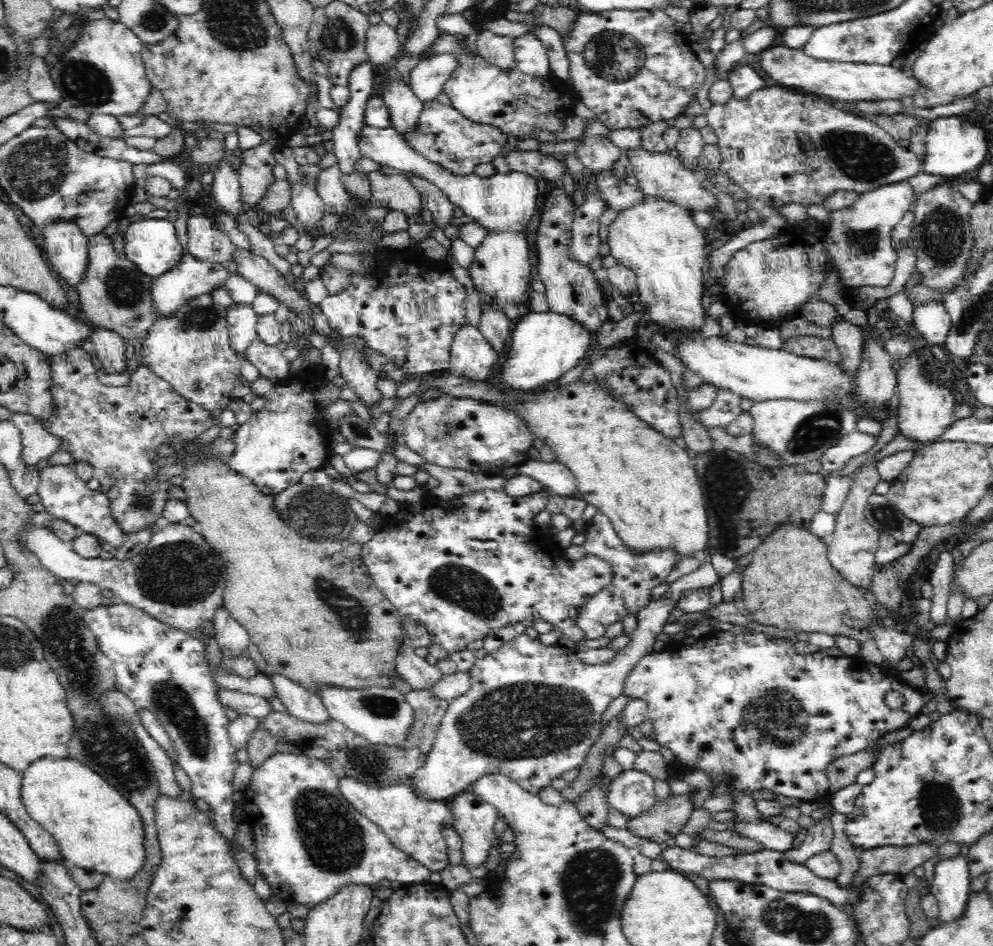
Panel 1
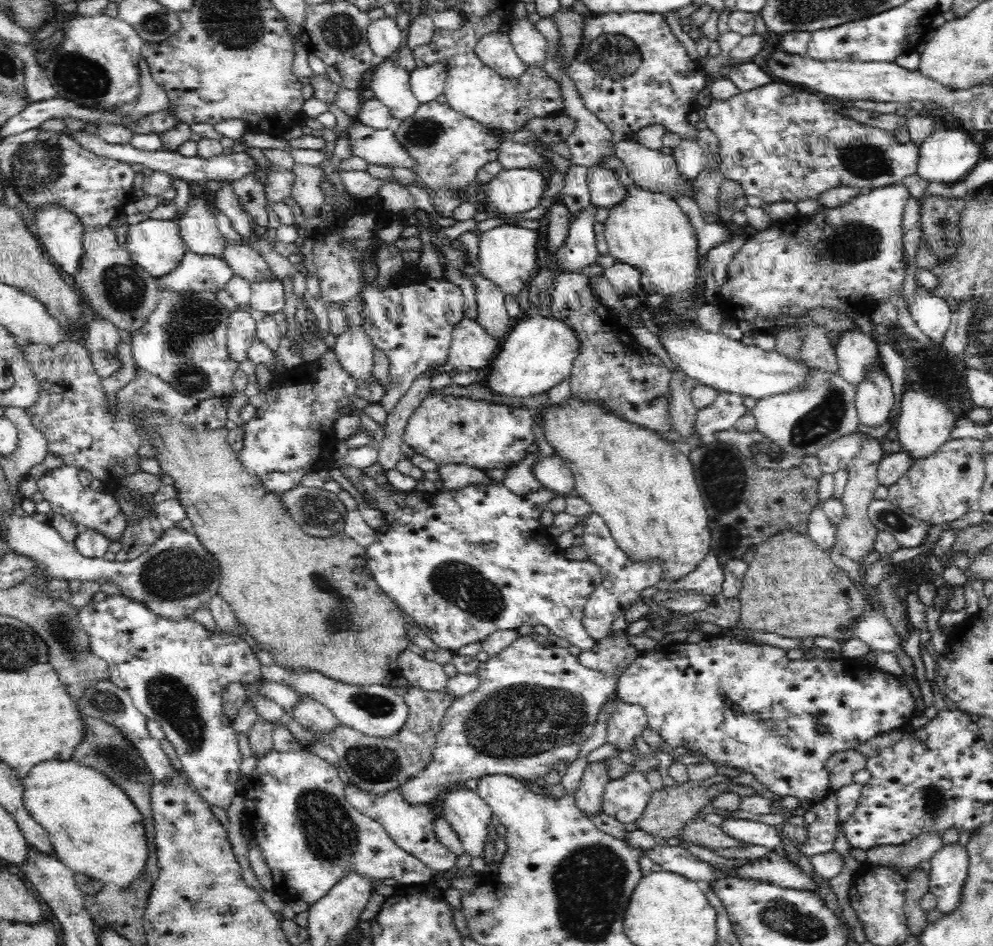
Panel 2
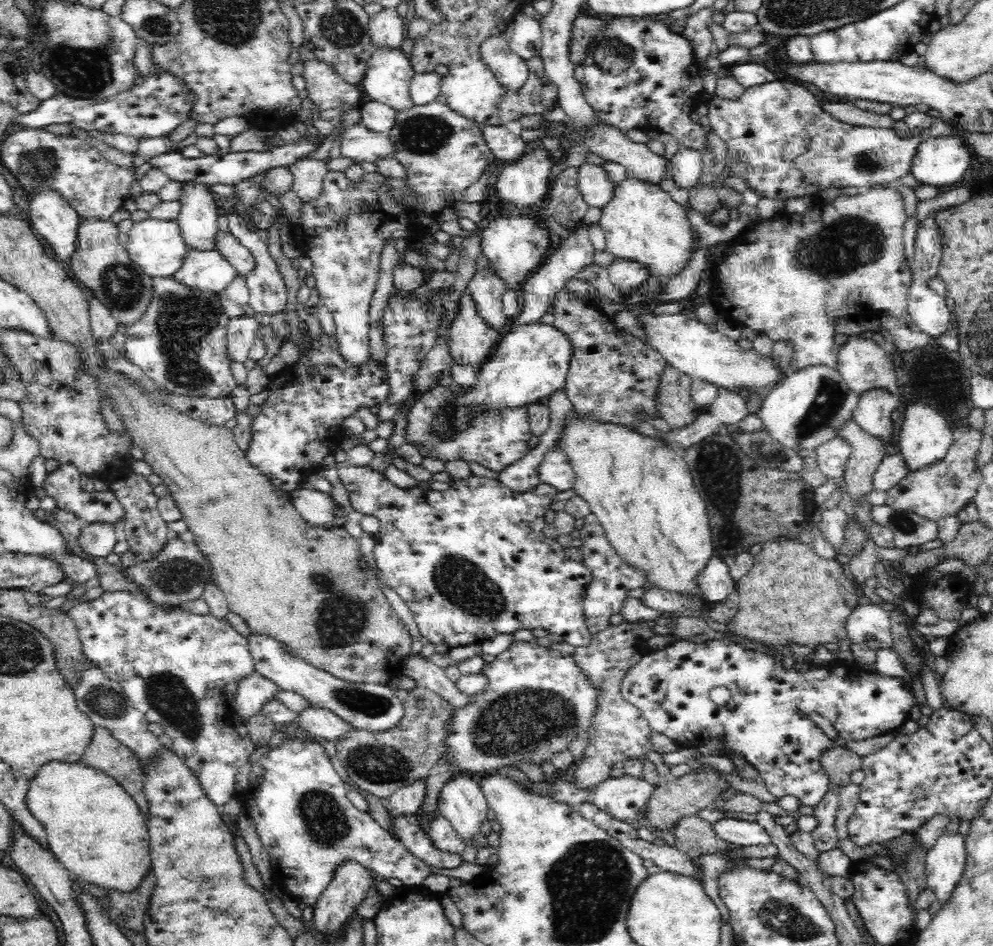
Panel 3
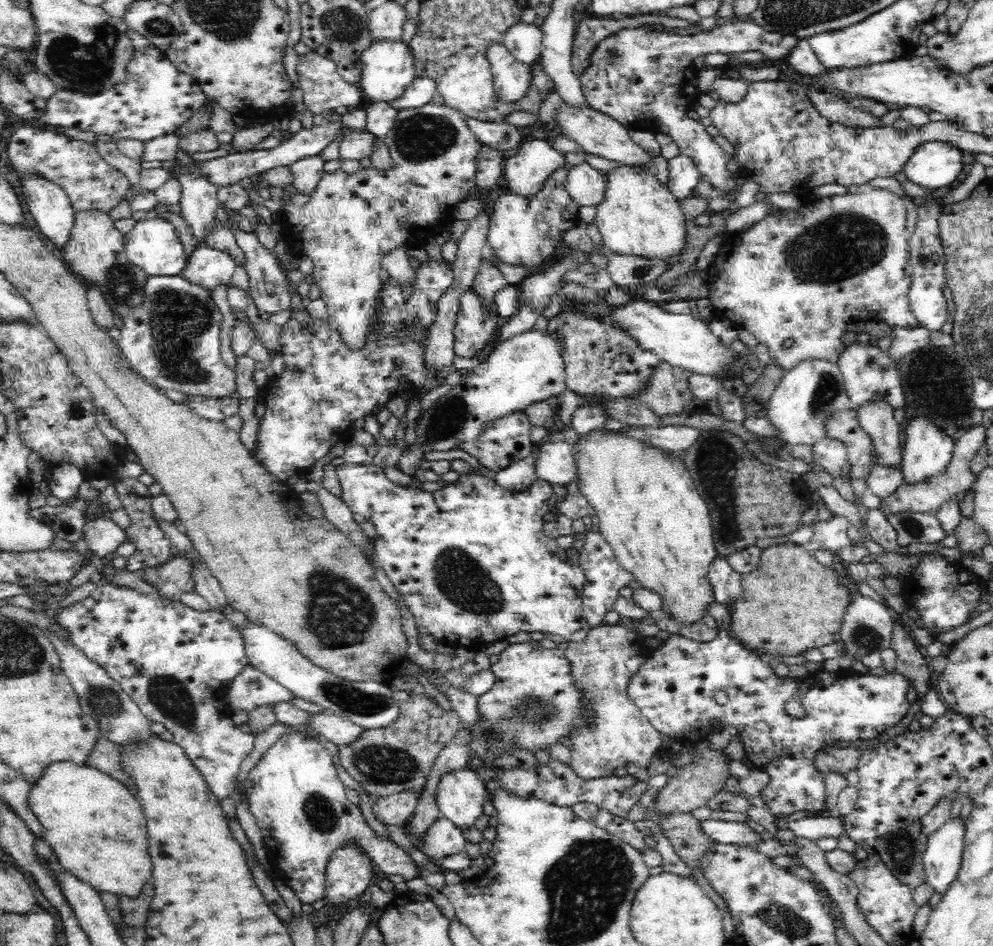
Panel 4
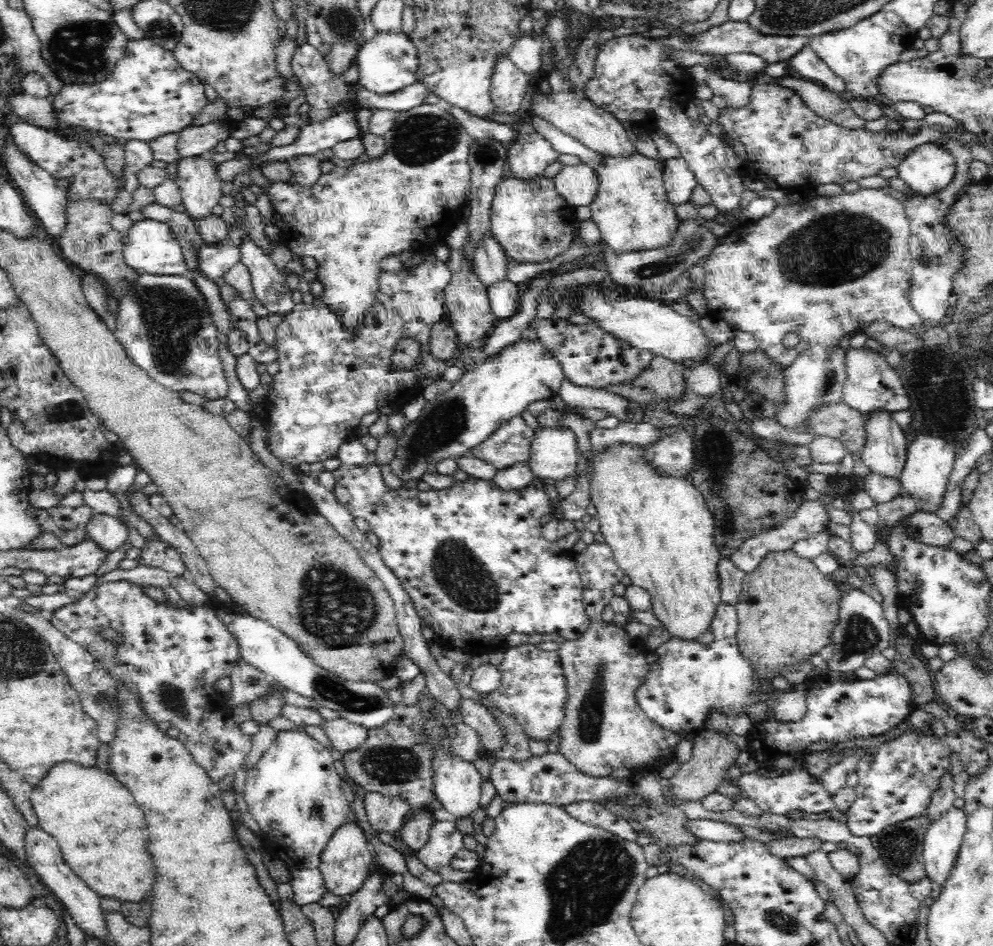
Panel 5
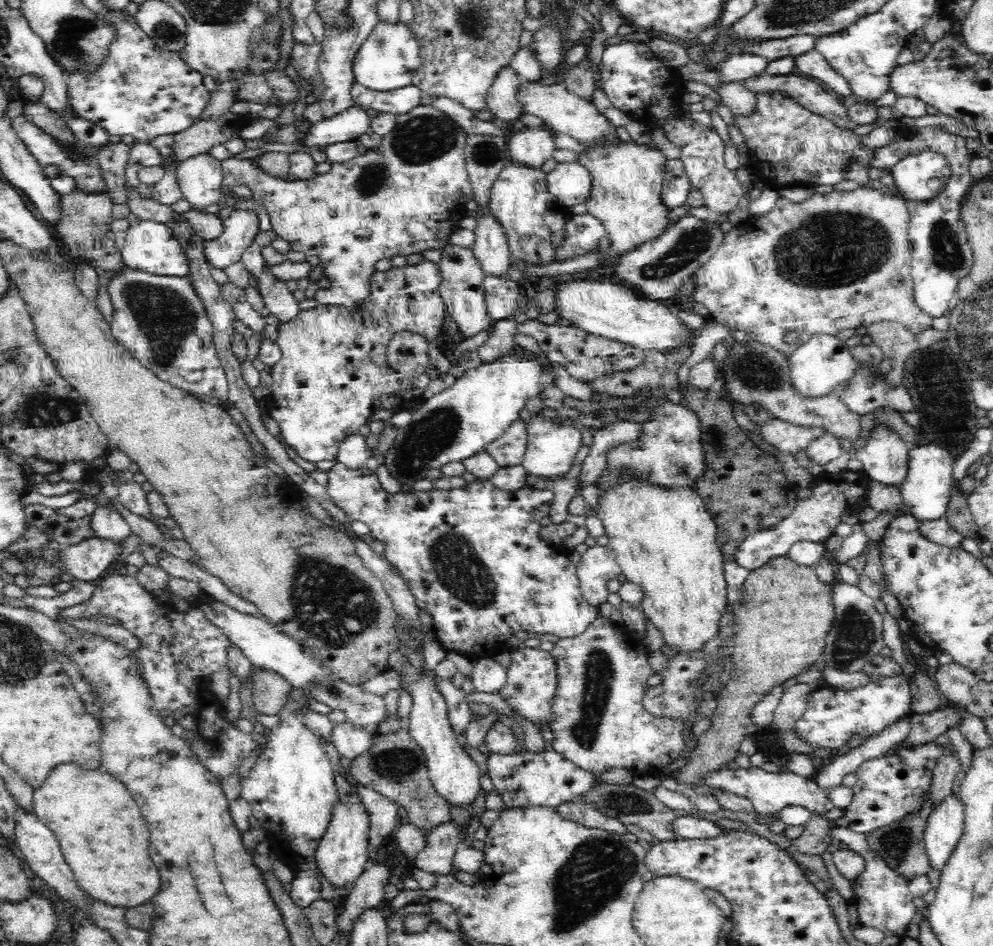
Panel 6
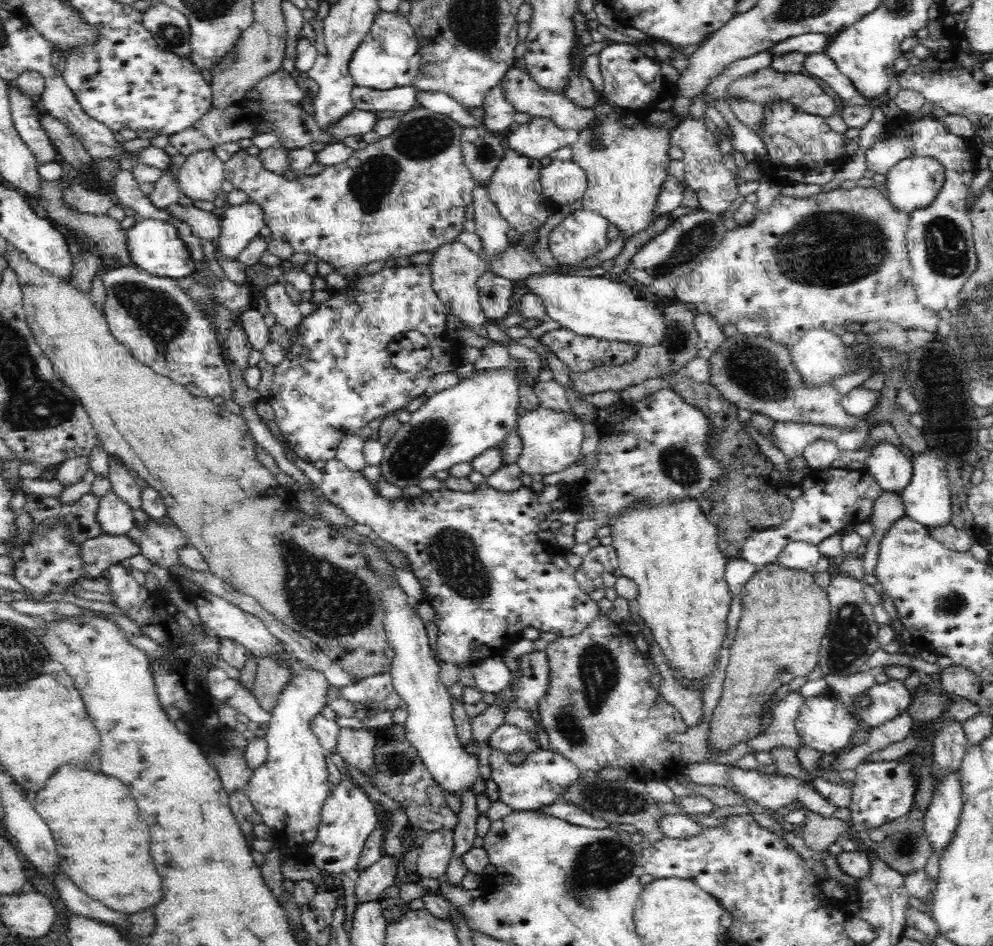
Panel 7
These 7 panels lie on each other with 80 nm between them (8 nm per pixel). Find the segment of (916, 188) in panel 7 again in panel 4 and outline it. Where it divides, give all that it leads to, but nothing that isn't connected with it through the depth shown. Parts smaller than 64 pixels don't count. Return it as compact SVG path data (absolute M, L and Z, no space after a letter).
M930 141L918 146L904 164L903 171L910 182L926 188L929 194L939 194L948 190L952 184L958 183L958 176L962 174L964 167L964 153L959 148L944 141Z

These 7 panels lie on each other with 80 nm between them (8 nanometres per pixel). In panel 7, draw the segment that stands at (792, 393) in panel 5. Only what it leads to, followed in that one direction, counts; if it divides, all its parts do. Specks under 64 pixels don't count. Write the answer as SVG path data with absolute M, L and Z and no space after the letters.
M808 330L791 348L792 362L806 383L819 385L849 365L844 346L840 337L830 330Z

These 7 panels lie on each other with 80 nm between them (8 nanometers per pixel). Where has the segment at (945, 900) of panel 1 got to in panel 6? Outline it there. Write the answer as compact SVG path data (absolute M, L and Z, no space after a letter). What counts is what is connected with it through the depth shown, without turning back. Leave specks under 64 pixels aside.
M958 791L933 806L924 830L925 849L929 858L930 869L941 872L948 856L956 848L964 830L965 806L958 797Z

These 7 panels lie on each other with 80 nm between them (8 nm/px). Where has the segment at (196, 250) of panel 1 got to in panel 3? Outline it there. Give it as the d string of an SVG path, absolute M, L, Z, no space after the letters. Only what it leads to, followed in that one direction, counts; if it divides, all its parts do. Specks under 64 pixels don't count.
M184 182L182 190L183 196L179 198L181 209L176 221L184 242L192 250L216 250L218 216L221 213L218 197L210 190L210 185L201 182Z

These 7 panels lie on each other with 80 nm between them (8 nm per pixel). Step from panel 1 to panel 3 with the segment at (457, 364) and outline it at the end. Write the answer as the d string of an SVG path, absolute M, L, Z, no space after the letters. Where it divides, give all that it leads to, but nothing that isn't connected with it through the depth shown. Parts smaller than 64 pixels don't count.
M469 293L461 295L457 316L449 330L449 351L454 364L479 368L502 334L483 321L475 299Z

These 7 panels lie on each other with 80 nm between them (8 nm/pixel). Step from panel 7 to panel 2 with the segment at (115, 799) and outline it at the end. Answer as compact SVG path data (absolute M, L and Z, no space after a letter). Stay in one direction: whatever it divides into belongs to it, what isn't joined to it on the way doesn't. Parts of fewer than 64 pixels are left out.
M72 759L47 760L40 762L23 778L23 785L26 810L46 829L52 841L53 854L68 868L118 888L130 885L143 873L148 860L148 842L142 813L132 799L104 774Z

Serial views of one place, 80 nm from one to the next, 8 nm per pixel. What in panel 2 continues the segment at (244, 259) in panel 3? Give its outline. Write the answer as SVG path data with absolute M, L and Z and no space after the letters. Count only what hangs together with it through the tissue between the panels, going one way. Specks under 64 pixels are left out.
M226 239L224 260L233 270L233 274L250 282L270 280L275 274L266 260L249 244L232 244Z

